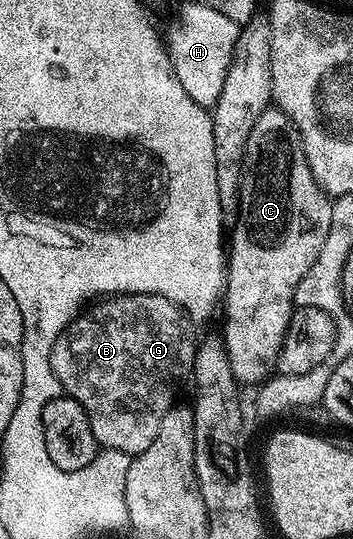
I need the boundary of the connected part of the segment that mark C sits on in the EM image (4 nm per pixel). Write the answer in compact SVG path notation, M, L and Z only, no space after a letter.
M268 107L264 113L253 123L253 131L249 131L249 143L245 147L245 159L243 160L243 174L239 180L239 213L233 219L235 230L229 233L229 256L227 260L227 276L225 278L225 309L227 305L227 322L223 325L223 334L221 340L223 348L227 350L227 361L232 366L232 373L236 382L247 385L258 386L260 383L268 380L276 372L279 363L279 352L285 339L285 331L291 322L291 314L295 305L295 292L297 283L305 279L305 271L313 267L313 259L317 259L317 254L321 252L321 247L325 243L325 235L329 235L329 223L333 219L331 206L332 198L317 183L313 171L309 167L309 159L303 150L303 144L299 138L299 132L293 122L283 114L282 109L278 107Z

